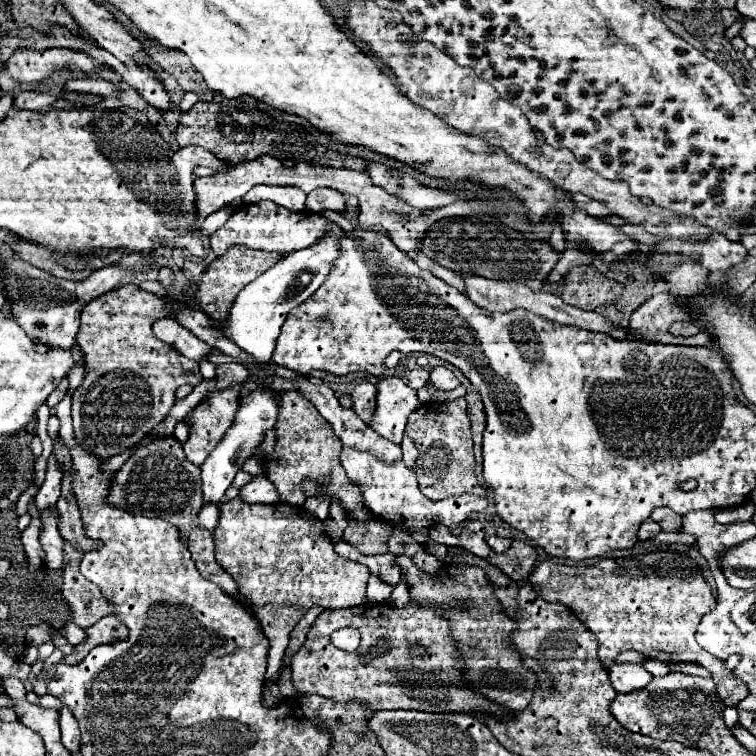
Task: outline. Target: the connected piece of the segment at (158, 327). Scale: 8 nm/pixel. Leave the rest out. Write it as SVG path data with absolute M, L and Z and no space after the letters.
M171 318L157 320L157 324L153 324L153 332L159 340L163 340L165 344L171 344L191 360L205 360L211 354L211 346L199 340L187 328L183 328L177 320L171 320Z

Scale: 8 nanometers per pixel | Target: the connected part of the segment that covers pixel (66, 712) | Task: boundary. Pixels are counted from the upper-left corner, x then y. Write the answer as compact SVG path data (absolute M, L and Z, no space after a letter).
M63 704L59 710L59 722L61 722L61 742L69 752L75 752L80 749L81 733L77 720L73 718L71 710Z

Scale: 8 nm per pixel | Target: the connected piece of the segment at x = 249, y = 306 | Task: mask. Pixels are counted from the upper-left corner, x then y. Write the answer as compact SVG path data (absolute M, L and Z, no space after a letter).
M331 224L321 244L313 244L313 248L305 248L289 256L283 256L277 264L273 264L269 270L265 270L237 294L229 310L229 316L223 322L215 322L213 318L209 318L211 326L221 330L223 336L227 336L241 350L253 356L259 366L267 366L273 356L281 326L291 308L303 304L323 284L325 276L329 274L329 268L333 266L335 258L333 252L337 252L333 248L337 248L337 236L341 236L341 232L343 230L337 224Z

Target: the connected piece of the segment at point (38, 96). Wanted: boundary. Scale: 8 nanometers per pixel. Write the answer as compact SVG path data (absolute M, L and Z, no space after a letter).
M21 92L21 94L13 96L13 108L17 108L17 110L41 110L41 108L49 108L55 100L57 100L57 96L53 96L53 94Z

